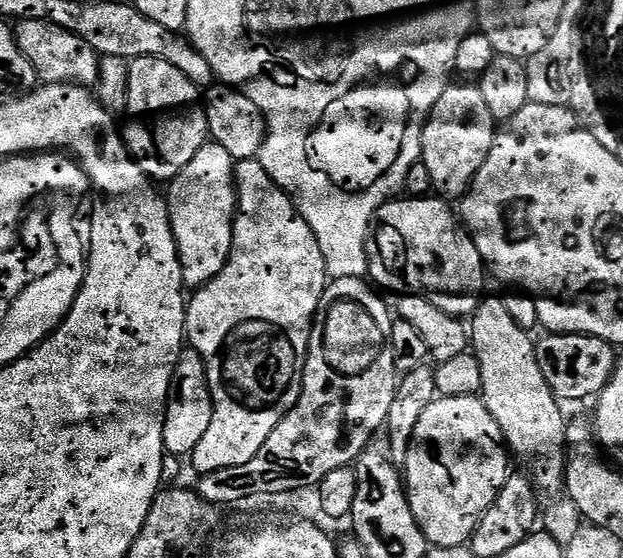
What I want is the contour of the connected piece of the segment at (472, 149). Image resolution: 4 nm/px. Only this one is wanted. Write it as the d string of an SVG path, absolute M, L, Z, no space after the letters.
M477 85L447 86L444 96L436 100L422 133L420 161L432 175L433 193L446 200L461 199L470 189L484 160L488 160L495 133L494 117L492 112L488 112L488 103L484 101L484 96L480 96Z

